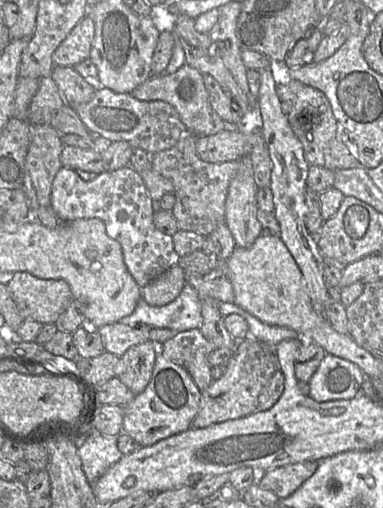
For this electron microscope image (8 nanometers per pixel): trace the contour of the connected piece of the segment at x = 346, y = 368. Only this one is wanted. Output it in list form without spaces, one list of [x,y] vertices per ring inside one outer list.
[[[326,354],[318,369],[308,382],[309,397],[316,402],[353,399],[360,393],[365,374],[354,363],[345,359]]]

